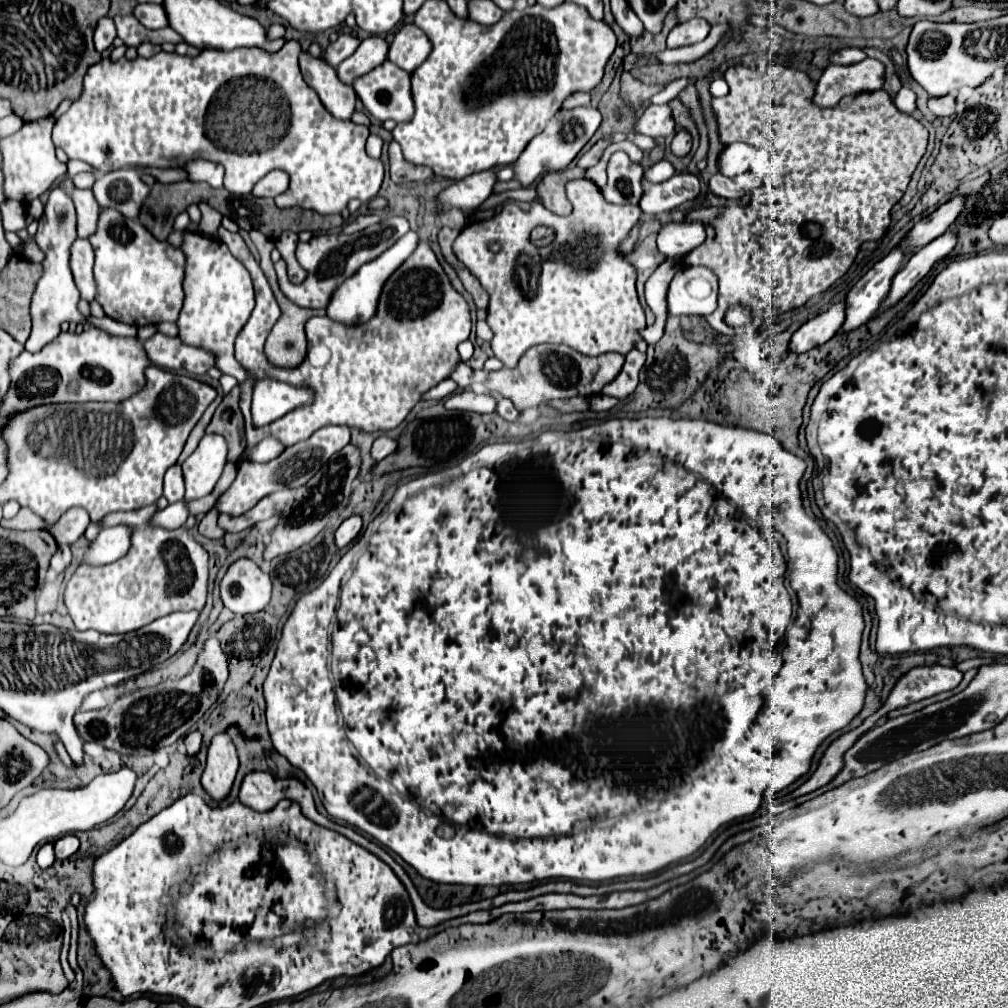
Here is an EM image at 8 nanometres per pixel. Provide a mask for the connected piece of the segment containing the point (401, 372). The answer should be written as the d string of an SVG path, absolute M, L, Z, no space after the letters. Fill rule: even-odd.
M219 228L219 238L249 270L257 300L255 312L235 340L235 358L253 374L271 374L277 380L295 386L309 384L315 390L315 402L311 406L297 408L295 412L257 428L253 426L251 415L253 380L244 382L241 386L241 412L245 420L247 446L257 444L269 434L281 440L281 444L293 446L301 440L307 440L315 430L327 424L355 426L365 432L393 430L419 402L419 396L437 386L441 380L449 378L451 370L457 366L457 344L469 338L471 310L465 298L449 282L441 264L433 262L433 252L427 242L419 242L417 250L389 276L379 296L377 312L371 320L353 326L335 322L329 316L307 320L305 334L309 348L317 344L327 346L331 350L327 364L317 368L305 358L301 366L279 368L271 364L263 352L265 340L279 318L279 306L269 282L239 234Z

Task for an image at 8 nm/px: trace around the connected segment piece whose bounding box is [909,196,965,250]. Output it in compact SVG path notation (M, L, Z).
M957 196L953 200L949 200L947 204L939 206L935 212L931 212L929 216L923 216L915 226L913 230L909 232L911 236L911 244L915 244L915 250L917 248L923 248L925 244L929 244L931 240L939 238L943 232L947 232L947 228L955 222L955 218L959 216L959 212L963 210L965 206L965 198L963 196Z

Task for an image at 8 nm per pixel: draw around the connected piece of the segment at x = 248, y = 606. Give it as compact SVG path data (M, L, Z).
M237 560L221 580L221 600L235 614L257 614L271 600L271 578L253 560Z

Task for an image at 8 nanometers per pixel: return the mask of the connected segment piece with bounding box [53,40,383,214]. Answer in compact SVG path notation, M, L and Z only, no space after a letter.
M289 40L285 42L285 46L275 52L263 52L257 48L237 48L235 52L215 52L215 50L207 50L201 52L199 56L191 58L191 56L179 56L179 54L167 54L167 52L159 52L151 58L135 58L135 60L127 60L121 58L119 62L111 62L101 60L99 64L91 66L89 72L85 74L85 86L83 86L83 94L79 100L73 102L73 106L55 122L53 128L53 142L55 146L61 146L65 150L65 154L73 160L83 160L87 164L91 164L95 170L99 172L111 172L111 170L119 170L119 168L127 168L127 166L151 166L151 168L171 168L171 164L179 166L179 162L183 160L195 160L195 158L207 158L211 162L223 164L225 168L225 188L229 192L233 192L235 196L243 196L249 194L253 190L253 186L271 170L279 168L285 170L291 176L291 184L289 190L277 196L274 201L279 208L309 208L315 210L319 214L341 214L349 200L359 198L361 202L369 202L377 196L381 182L383 182L383 162L381 160L373 160L367 156L365 152L365 140L369 136L369 128L367 126L357 126L351 120L343 122L343 120L335 120L325 106L321 104L319 96L313 92L313 88L309 88L301 76L299 70L299 54L301 54L301 44L297 40Z

